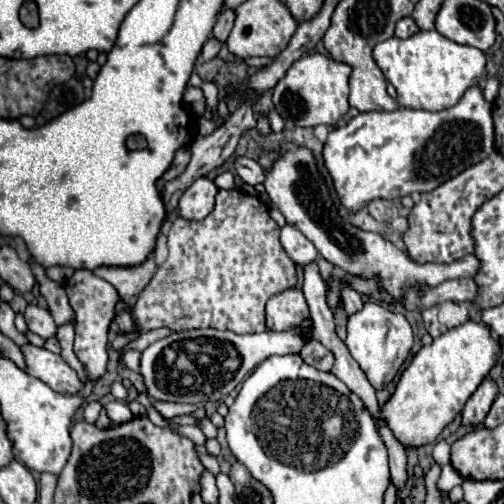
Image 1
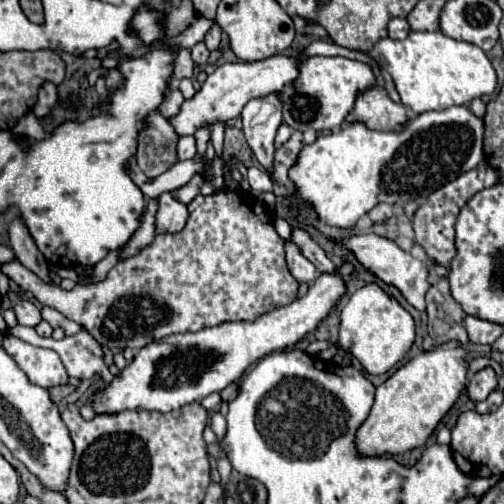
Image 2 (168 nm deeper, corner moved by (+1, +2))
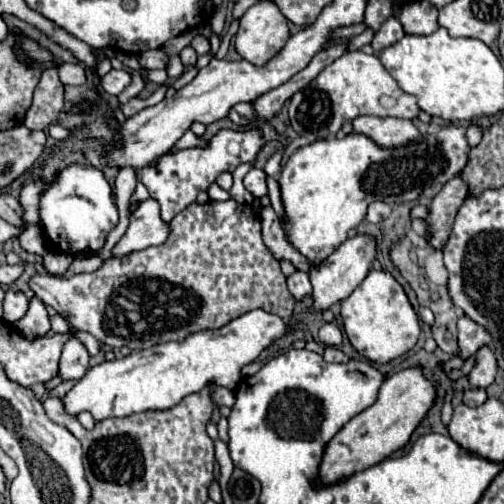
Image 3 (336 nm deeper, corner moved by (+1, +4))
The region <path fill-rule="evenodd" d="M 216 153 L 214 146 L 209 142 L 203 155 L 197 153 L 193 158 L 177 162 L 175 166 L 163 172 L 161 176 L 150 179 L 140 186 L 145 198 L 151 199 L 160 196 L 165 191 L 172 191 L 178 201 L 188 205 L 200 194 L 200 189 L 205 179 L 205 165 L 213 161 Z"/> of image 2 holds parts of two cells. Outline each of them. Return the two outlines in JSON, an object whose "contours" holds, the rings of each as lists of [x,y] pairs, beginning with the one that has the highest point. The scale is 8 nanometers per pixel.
{"contours":[[[[209,142],[206,152],[203,155],[197,153],[193,158],[177,162],[175,166],[163,172],[161,176],[150,179],[149,182],[140,186],[145,198],[151,199],[160,196],[165,191],[177,190],[177,187],[185,186],[193,179],[193,175],[205,175],[207,161],[213,161],[216,153],[214,146]]],[[[193,175],[193,179],[186,183],[185,186],[177,187],[177,190],[172,190],[172,194],[178,201],[188,205],[200,194],[200,189],[204,183],[205,175]]]]}

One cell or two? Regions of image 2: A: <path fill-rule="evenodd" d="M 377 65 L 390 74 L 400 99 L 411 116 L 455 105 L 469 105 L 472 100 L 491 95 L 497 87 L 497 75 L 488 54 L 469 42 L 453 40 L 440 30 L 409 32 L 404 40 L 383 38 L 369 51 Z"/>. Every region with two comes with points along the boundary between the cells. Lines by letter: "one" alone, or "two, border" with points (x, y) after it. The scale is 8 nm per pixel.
A: one

